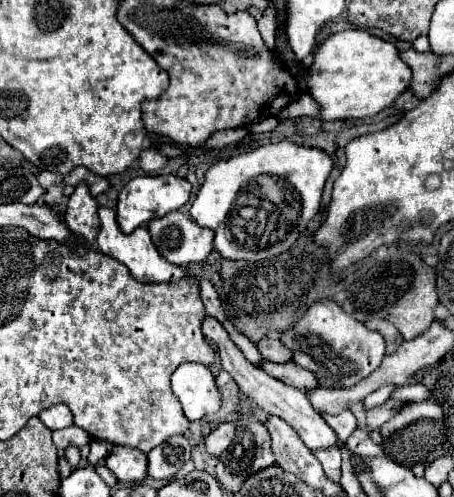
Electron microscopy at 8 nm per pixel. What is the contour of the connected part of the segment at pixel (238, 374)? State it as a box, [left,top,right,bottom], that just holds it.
[202,317,338,449]

